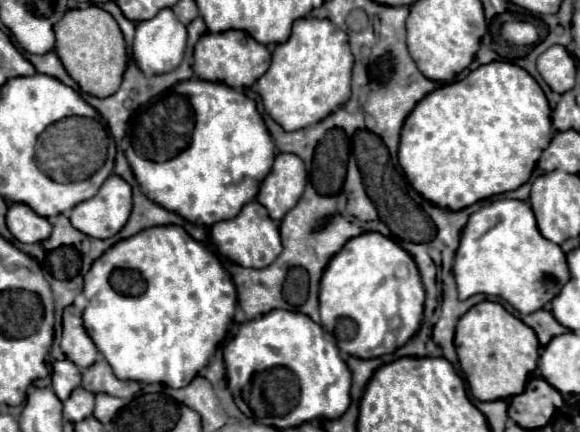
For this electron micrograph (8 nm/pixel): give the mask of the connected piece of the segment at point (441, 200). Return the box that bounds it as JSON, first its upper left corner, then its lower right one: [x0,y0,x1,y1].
[398,61,554,211]

